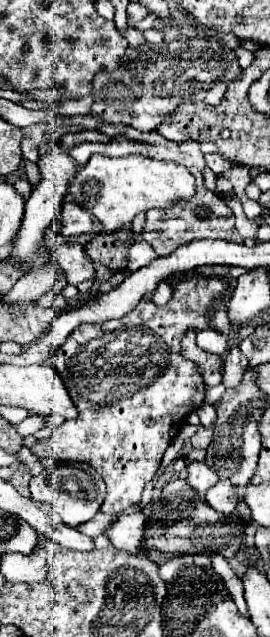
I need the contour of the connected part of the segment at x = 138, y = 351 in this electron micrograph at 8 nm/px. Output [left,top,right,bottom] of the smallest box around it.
[32,275,228,517]

